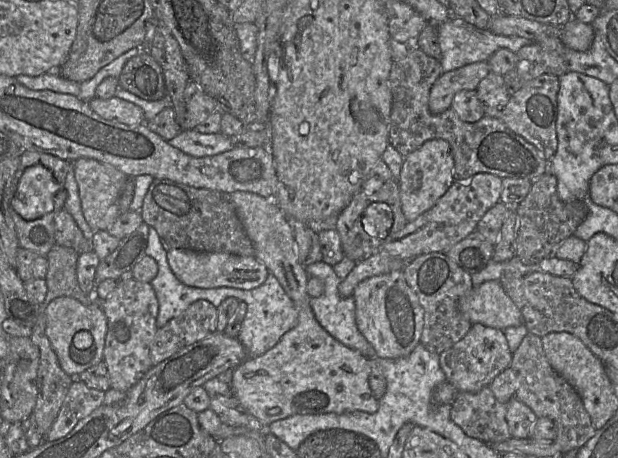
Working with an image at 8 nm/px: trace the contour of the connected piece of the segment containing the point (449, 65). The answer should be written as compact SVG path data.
M451 18L438 25L438 42L441 48L441 71L446 73L475 62L487 61L497 50L505 48L516 53L532 41L522 37L496 35L488 29L478 29L464 20Z

